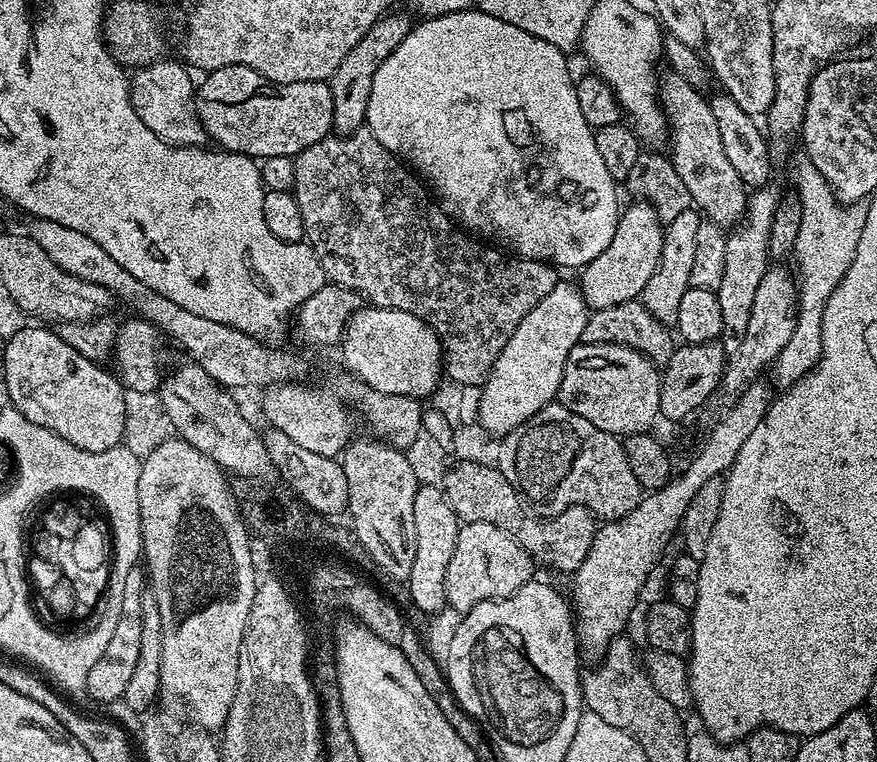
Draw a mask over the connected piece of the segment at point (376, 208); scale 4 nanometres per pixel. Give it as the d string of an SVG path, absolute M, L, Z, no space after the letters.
M362 126L357 132L340 135L329 134L325 140L319 140L314 142L314 146L306 146L302 149L294 157L292 165L294 166L294 182L291 191L298 202L298 210L302 210L304 240L314 250L325 277L331 283L341 284L344 288L354 290L373 308L406 310L406 314L414 314L418 318L422 318L422 322L430 325L440 338L440 350L444 353L443 375L447 379L449 376L456 386L483 385L484 381L488 379L494 362L498 362L498 354L502 350L502 346L506 346L506 342L510 342L510 334L514 334L514 330L518 330L518 322L522 322L522 318L526 318L526 314L530 314L530 310L534 310L534 306L538 306L538 302L542 302L542 298L546 298L546 294L550 294L550 290L554 290L554 286L558 282L557 269L551 264L544 263L543 260L525 260L512 254L505 254L496 246L483 248L480 245L483 243L479 239L473 238L464 230L460 230L457 236L452 236L452 228L454 229L452 217L447 216L439 203L433 199L429 189L418 179L417 173L399 156L386 150L386 146L382 146L382 142L378 142L378 138L374 138L374 134L367 126Z

